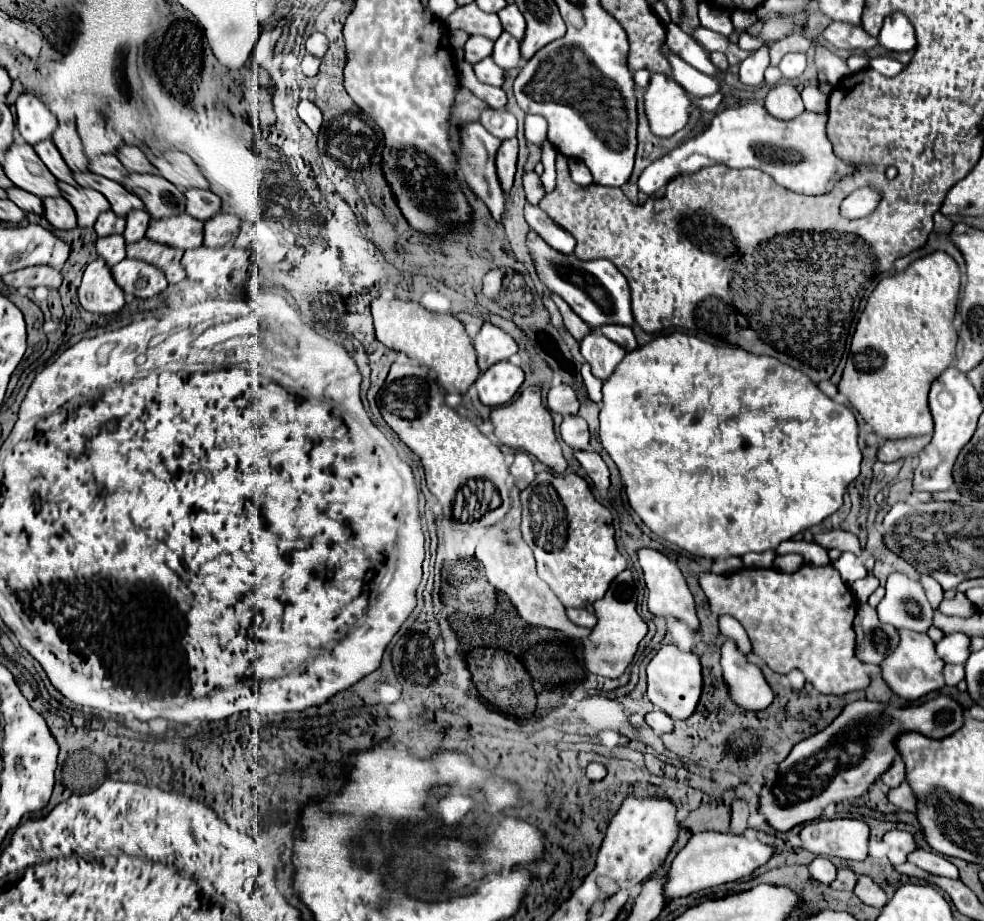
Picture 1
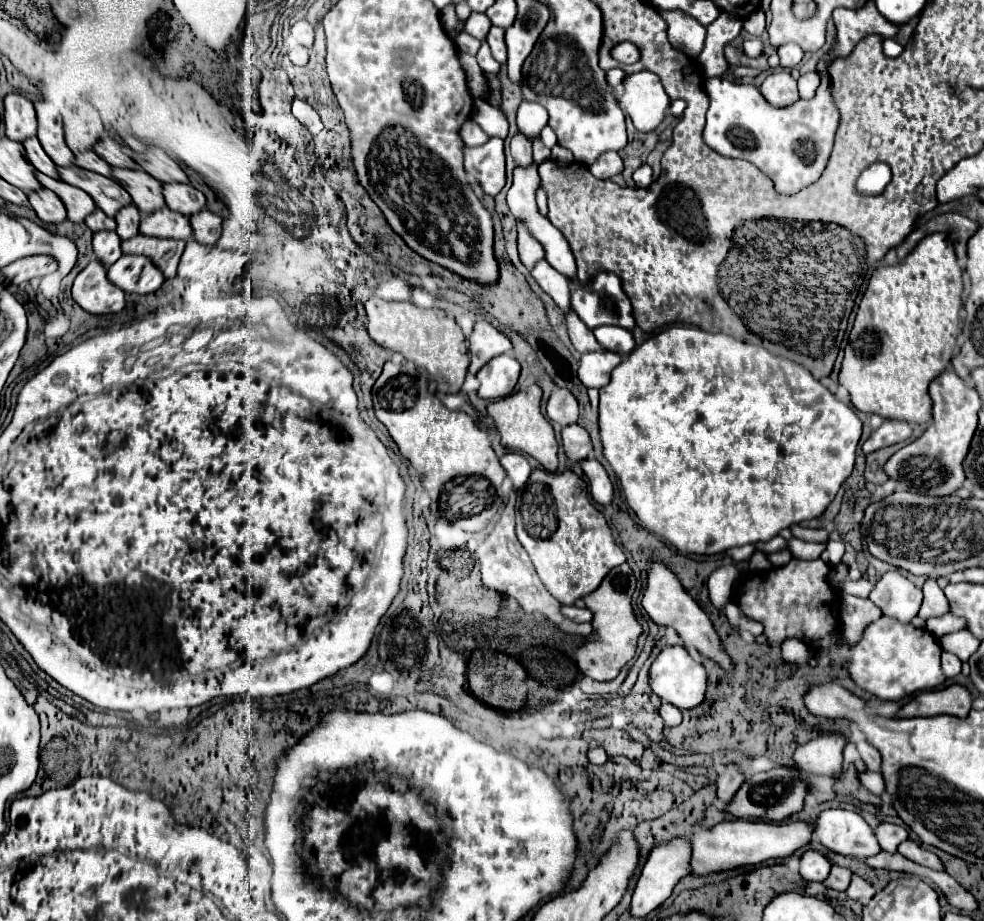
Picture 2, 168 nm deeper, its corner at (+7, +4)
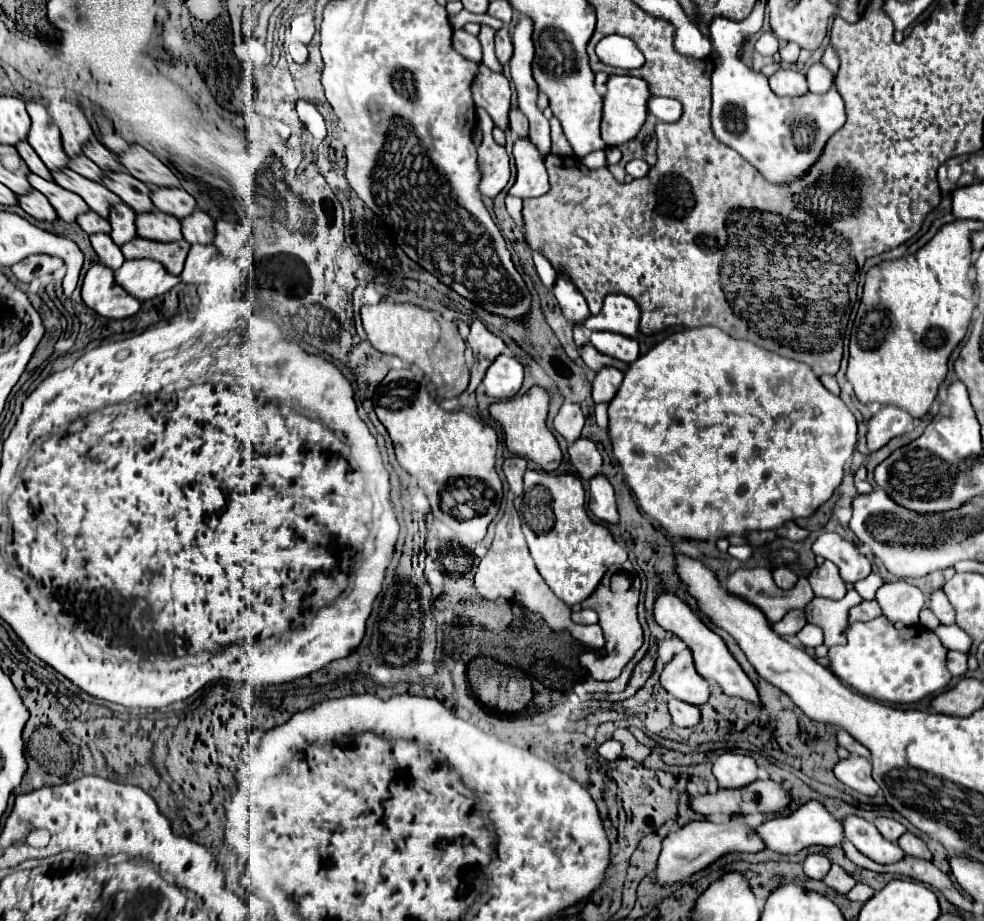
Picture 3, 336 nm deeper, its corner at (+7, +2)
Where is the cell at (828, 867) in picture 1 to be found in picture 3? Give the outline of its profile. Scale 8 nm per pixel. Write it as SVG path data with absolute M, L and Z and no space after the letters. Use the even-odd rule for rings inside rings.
M814 853L814 855L808 855L806 861L802 863L804 865L804 873L810 877L810 879L816 879L816 881L822 881L826 877L826 873L830 871L830 859L822 853Z

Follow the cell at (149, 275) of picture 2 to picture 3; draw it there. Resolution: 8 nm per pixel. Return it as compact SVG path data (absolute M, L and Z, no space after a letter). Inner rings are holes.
M146 259L124 261L124 265L114 271L114 279L122 289L126 289L126 293L136 299L158 297L180 283L180 279L170 275L158 261Z

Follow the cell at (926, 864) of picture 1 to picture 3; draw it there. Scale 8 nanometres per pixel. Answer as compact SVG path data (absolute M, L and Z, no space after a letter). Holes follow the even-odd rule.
M908 831L898 839L898 845L900 845L900 849L902 849L906 855L912 855L912 857L918 857L918 859L932 861L932 853L930 853L930 849L924 845L924 841L918 839L916 835L908 833Z

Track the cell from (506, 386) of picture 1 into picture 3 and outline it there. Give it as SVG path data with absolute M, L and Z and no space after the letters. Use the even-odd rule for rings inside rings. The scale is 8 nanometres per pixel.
M498 355L498 359L494 361L494 367L490 367L490 371L486 371L484 377L484 387L486 387L486 395L494 397L494 399L510 399L514 397L524 381L524 369L520 365L518 359L514 359L512 355Z

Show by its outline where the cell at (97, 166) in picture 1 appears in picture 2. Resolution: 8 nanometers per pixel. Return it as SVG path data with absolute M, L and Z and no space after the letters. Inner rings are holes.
M94 151L78 153L76 159L74 159L74 165L82 167L82 169L88 169L88 171L94 171L94 173L100 173L104 177L110 177L110 171L112 171L112 167L106 161L102 161Z

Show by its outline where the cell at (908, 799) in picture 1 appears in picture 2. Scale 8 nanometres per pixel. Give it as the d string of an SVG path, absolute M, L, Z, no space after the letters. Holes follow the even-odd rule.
M864 771L864 773L858 773L858 781L874 795L880 795L884 791L884 781L882 781L882 775L880 773L874 773L874 771Z

